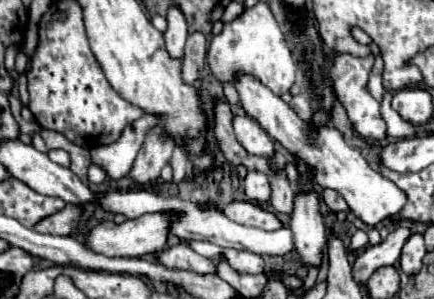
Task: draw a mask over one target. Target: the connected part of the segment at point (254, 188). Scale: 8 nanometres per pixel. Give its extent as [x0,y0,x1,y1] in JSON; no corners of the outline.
[243,171,271,203]

